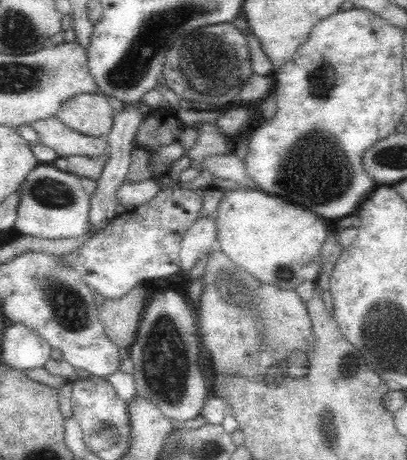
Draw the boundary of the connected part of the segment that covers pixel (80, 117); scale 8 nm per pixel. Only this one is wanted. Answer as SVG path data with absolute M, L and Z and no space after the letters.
M79 93L67 99L55 116L70 129L100 137L112 129L115 112L104 94Z

